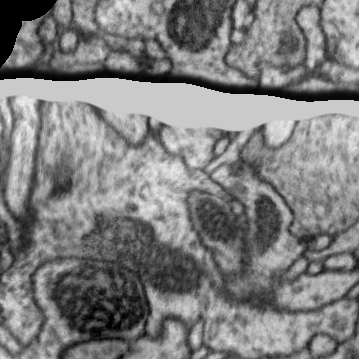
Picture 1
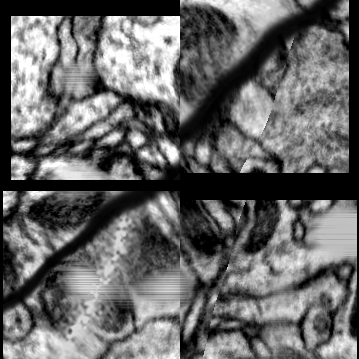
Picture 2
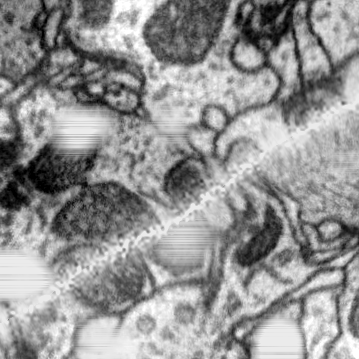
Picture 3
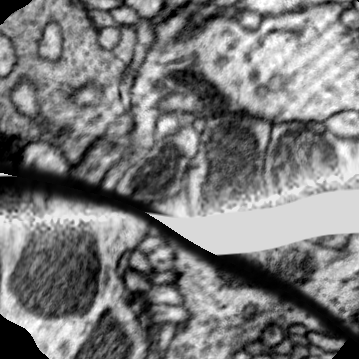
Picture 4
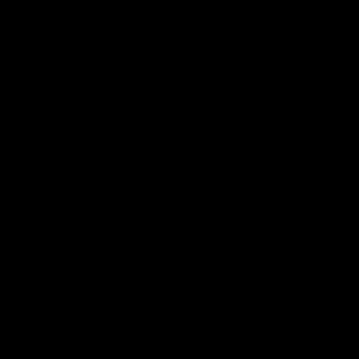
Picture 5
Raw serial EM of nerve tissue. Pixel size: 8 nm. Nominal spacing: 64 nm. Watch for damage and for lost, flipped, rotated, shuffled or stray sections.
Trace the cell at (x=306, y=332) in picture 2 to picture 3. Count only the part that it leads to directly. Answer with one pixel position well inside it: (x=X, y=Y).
(x=319, y=323)

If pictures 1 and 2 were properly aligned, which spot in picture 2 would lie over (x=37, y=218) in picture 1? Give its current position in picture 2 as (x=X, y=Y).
(x=31, y=232)

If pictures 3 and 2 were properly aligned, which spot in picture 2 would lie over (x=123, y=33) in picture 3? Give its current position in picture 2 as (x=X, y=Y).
(x=146, y=74)

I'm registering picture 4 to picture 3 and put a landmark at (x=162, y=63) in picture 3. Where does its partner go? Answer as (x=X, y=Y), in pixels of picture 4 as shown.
(x=101, y=250)

